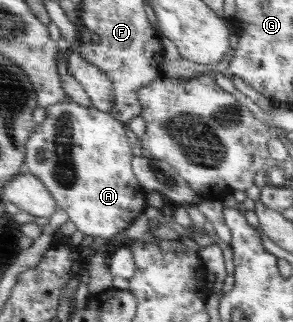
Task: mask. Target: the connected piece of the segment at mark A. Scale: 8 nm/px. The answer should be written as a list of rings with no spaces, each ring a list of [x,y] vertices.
[[[68,99],[54,106],[46,107],[46,117],[38,125],[38,130],[31,134],[26,143],[26,165],[24,170],[38,176],[50,194],[57,200],[59,209],[67,212],[69,220],[75,223],[77,230],[85,236],[102,237],[106,241],[117,236],[143,213],[147,191],[133,177],[127,135],[123,125],[109,112],[99,111],[96,107],[83,107]]]

